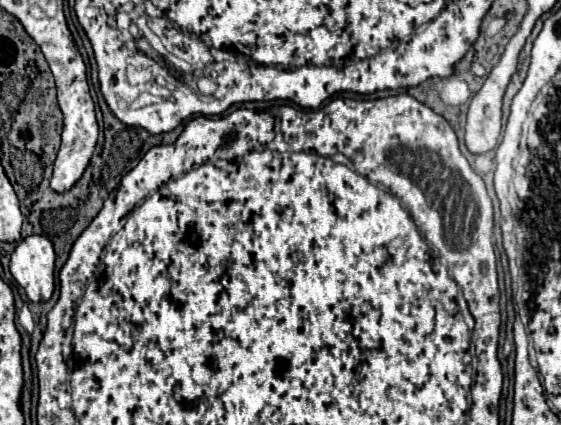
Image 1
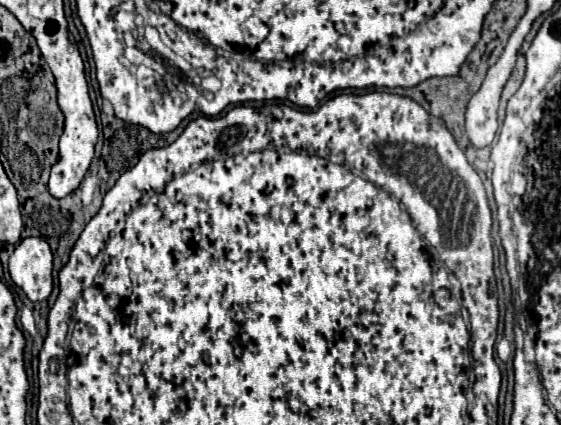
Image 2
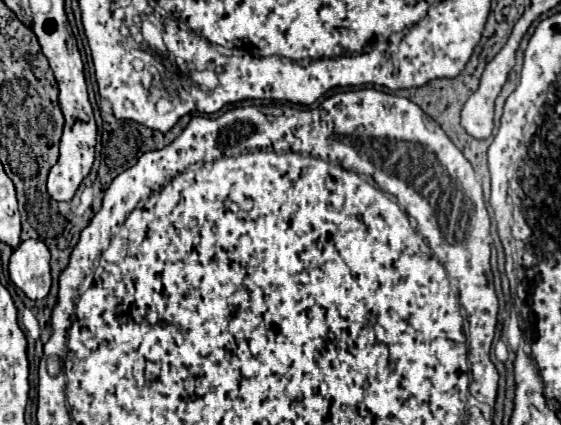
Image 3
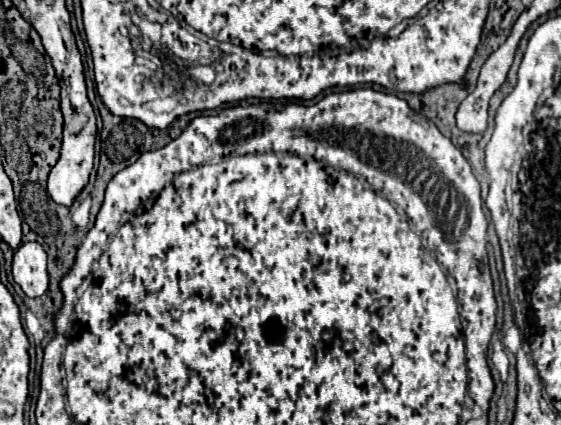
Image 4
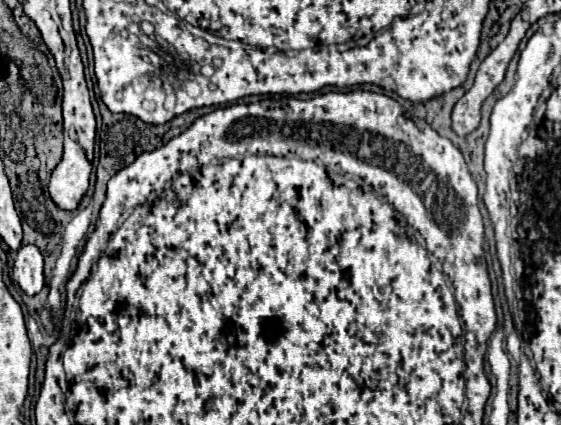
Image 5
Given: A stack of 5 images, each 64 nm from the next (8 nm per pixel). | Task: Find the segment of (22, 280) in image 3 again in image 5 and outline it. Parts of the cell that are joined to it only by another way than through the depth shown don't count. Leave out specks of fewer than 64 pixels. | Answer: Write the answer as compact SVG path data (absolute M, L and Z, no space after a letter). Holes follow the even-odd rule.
M26 244L18 250L18 256L14 260L14 270L12 270L12 280L22 280L20 288L28 294L34 296L46 286L44 278L44 256L38 246Z

